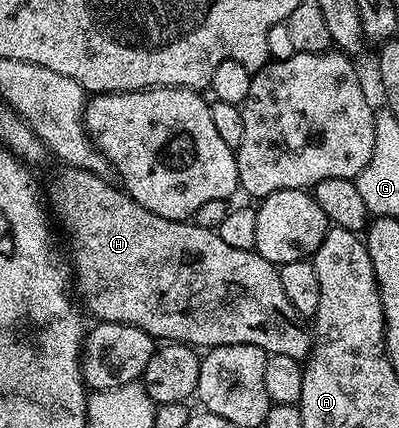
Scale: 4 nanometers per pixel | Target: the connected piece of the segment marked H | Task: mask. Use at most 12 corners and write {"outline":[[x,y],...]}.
{"outline":[[63,167],[90,316],[300,362],[277,266]]}

